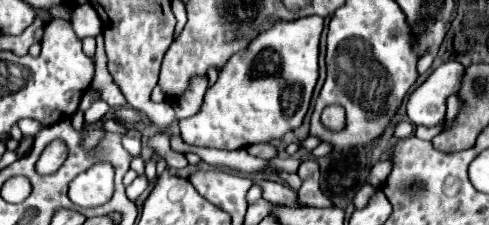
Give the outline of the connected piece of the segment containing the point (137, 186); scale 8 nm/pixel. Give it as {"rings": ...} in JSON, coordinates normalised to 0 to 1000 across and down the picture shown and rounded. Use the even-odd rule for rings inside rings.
{"rings":[[[282,782],[262,836],[258,836],[258,871],[274,898],[294,844],[299,844],[299,827],[303,827],[303,809],[299,809],[299,791],[294,782]]]}

